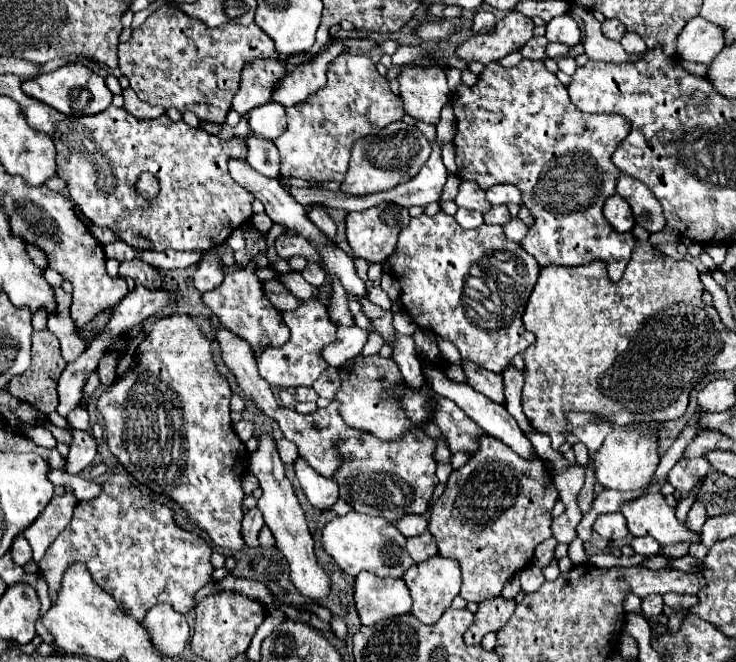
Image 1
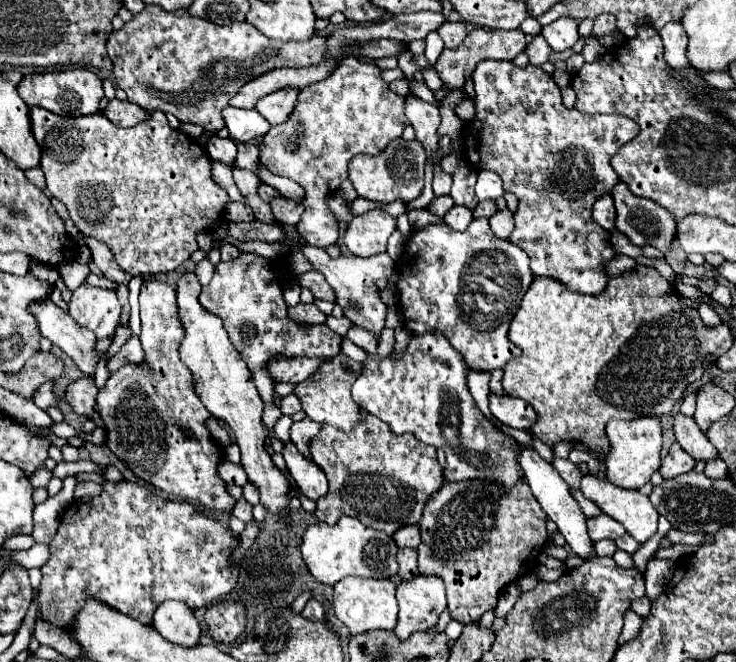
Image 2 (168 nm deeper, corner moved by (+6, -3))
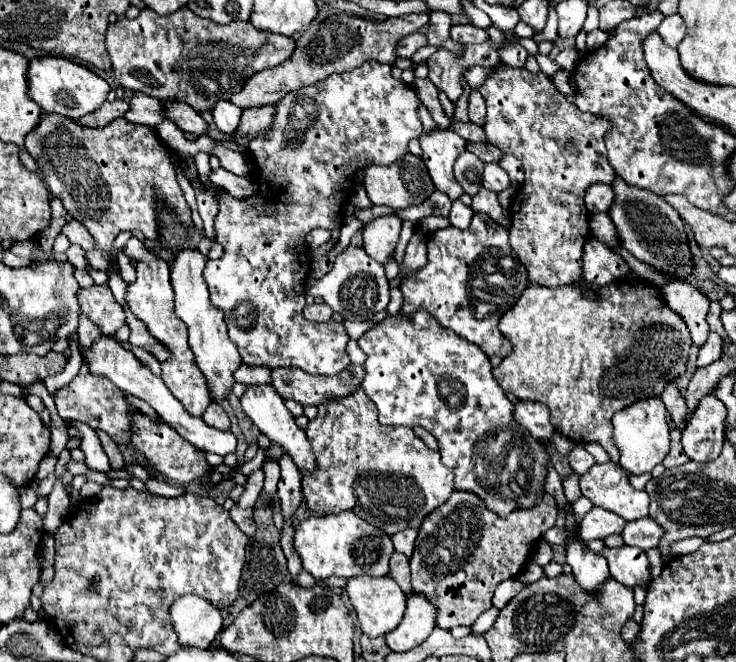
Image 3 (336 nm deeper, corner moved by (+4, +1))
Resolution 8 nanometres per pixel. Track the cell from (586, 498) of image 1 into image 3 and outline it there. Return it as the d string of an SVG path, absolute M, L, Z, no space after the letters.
M630 278L630 280L618 280L618 282L612 282L610 286L594 286L594 284L588 284L588 282L582 282L584 288L590 288L598 294L598 298L590 300L586 298L584 290L580 286L564 286L564 288L548 288L548 286L542 286L542 284L528 284L528 288L524 290L524 294L520 296L520 300L502 316L500 320L500 332L512 342L514 350L510 356L506 356L502 360L502 364L494 370L494 378L496 382L502 386L504 392L512 392L518 400L534 400L534 402L542 402L550 408L550 422L554 426L556 432L564 434L566 438L574 440L574 442L598 442L604 446L604 450L610 454L612 462L619 462L620 453L618 448L612 442L612 416L626 408L628 404L634 404L638 400L644 400L644 398L654 398L654 396L660 396L662 390L670 384L670 382L676 382L678 378L684 376L686 372L686 366L688 366L688 356L690 356L690 348L692 348L692 338L690 338L690 330L686 326L686 322L682 320L680 314L676 314L674 310L668 308L668 304L664 302L662 298L662 292L660 288L656 288L654 284L648 284L644 280L638 280L638 278Z

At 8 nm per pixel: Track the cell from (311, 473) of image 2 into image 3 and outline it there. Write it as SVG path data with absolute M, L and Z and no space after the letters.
M270 384L250 386L246 390L246 394L240 398L240 404L242 404L244 412L252 418L252 422L260 428L260 432L266 434L272 442L278 442L288 452L288 456L294 460L294 464L298 466L298 470L302 470L302 472L314 472L314 468L316 468L316 456L314 456L314 452L310 448L306 432L296 426L294 416L284 406L282 396Z

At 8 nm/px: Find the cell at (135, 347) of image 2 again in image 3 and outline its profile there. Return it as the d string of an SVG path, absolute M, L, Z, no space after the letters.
M128 306L123 308L126 315L126 322L130 326L130 340L128 340L130 346L144 348L154 358L158 358L160 362L164 362L168 358L168 352L164 352L164 348L160 348L160 342L156 342L156 340L152 340L152 336L148 336L148 330L144 328L144 324L140 324L140 320L132 314Z

